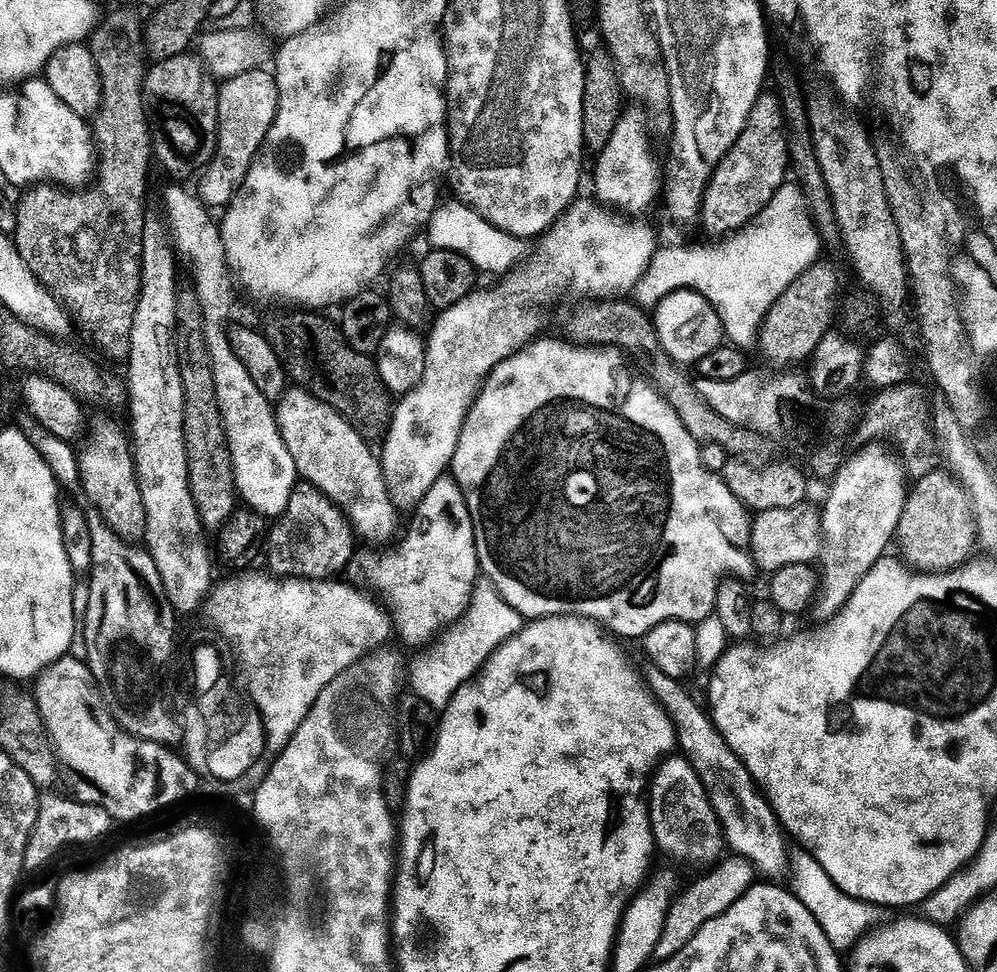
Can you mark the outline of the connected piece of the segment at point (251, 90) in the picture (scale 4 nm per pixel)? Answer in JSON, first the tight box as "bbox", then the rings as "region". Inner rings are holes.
{"bbox":[196,68,278,208],"region":[[[264,68],[248,71],[246,74],[225,81],[219,87],[217,96],[219,98],[219,130],[216,137],[216,152],[199,173],[196,194],[205,205],[222,208],[226,204],[224,190],[222,186],[218,186],[218,178],[222,176],[222,172],[226,174],[228,170],[249,170],[253,157],[264,144],[269,126],[276,117],[278,100],[276,78],[271,71]]]}

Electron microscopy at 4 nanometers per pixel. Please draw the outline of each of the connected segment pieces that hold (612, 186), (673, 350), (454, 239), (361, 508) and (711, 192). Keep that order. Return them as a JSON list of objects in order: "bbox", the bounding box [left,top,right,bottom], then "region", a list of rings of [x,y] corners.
[{"bbox":[594,110,662,214],"region":[[[638,110],[630,111],[623,122],[617,121],[613,125],[612,137],[598,153],[594,168],[595,197],[605,205],[632,214],[639,214],[643,208],[652,205],[662,192],[662,166],[652,152],[647,117]]]},{"bbox":[654,289,725,366],"region":[[[678,289],[676,292],[666,294],[664,298],[659,300],[654,307],[654,323],[657,336],[660,339],[661,346],[669,358],[679,366],[696,366],[700,359],[706,357],[716,348],[725,343],[724,328],[719,320],[715,308],[700,293],[692,292],[690,289]]]},{"bbox":[426,203,521,273],"region":[[[451,203],[439,205],[429,220],[426,233],[428,232],[430,246],[433,249],[454,251],[464,255],[481,273],[507,273],[521,259],[521,241],[508,232],[494,227],[488,220],[480,217],[476,211],[464,203]]]},{"bbox":[276,386,397,542],"region":[[[300,386],[289,387],[277,401],[276,422],[281,438],[294,459],[299,477],[316,487],[325,497],[333,501],[346,515],[353,531],[370,542],[384,542],[391,538],[396,528],[397,509],[382,480],[381,459],[370,450],[371,445],[356,430],[344,414],[329,401],[321,400],[315,393]]]},{"bbox":[700,93,788,236],"region":[[[761,93],[745,122],[743,132],[717,165],[706,187],[700,224],[710,234],[726,236],[750,224],[786,182],[788,142],[783,132],[784,108],[777,95],[768,95]]]}]

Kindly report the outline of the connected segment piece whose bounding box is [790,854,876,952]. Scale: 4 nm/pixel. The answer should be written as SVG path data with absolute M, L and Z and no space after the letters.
M810 854L804 856L802 860L793 859L791 861L792 884L790 883L790 890L814 914L836 951L851 951L861 937L871 929L870 924L874 920L875 907L845 894L833 883L816 859Z

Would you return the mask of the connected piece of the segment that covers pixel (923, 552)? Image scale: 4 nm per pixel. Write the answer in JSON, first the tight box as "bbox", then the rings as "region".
{"bbox":[896,470,977,572],"region":[[[935,470],[913,483],[900,518],[896,542],[902,548],[903,559],[919,571],[941,572],[960,567],[976,546],[977,530],[970,522],[969,498],[962,493],[957,479],[944,472]]]}

